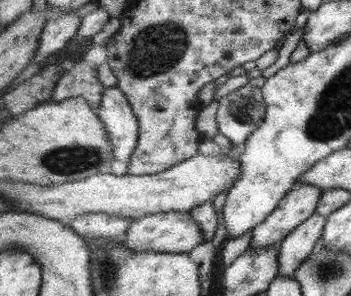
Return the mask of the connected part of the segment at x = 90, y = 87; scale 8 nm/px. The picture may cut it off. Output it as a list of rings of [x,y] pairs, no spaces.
[[[81,59],[58,79],[52,101],[81,96],[92,110],[96,110],[100,106],[104,89],[99,83],[98,67],[87,63],[87,59]]]

